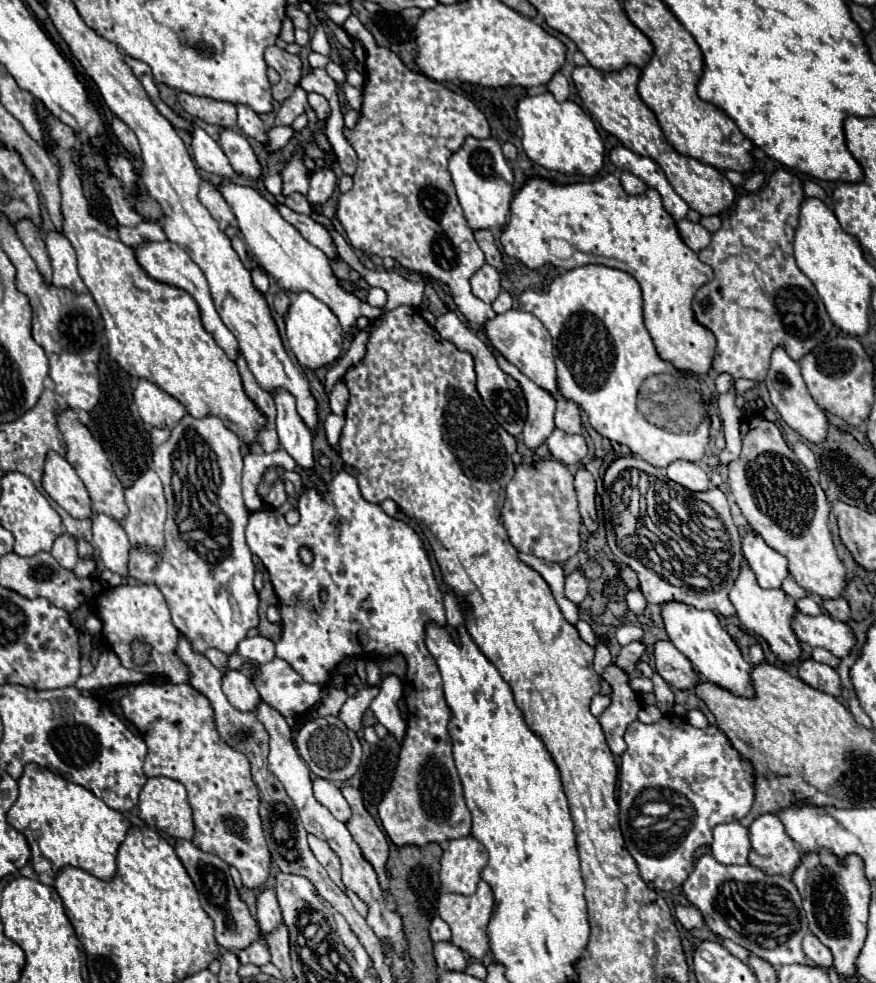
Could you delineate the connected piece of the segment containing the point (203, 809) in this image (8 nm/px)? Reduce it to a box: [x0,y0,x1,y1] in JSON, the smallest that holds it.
[121,684,271,888]

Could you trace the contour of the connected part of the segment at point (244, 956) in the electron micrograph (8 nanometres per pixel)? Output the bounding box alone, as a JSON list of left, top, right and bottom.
[237,942,271,966]

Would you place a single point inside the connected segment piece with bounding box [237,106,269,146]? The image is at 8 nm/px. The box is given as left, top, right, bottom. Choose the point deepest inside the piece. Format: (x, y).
(249, 123)

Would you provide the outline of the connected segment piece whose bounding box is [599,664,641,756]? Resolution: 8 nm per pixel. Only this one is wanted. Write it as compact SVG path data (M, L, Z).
M615 664L605 668L603 678L613 688L613 702L601 714L599 722L601 722L601 728L605 732L605 738L607 738L607 744L609 744L611 752L621 756L627 748L627 744L623 740L623 734L625 734L627 726L637 720L637 712L639 712L641 702L639 702L639 696L627 684L629 676L621 668L617 668Z

